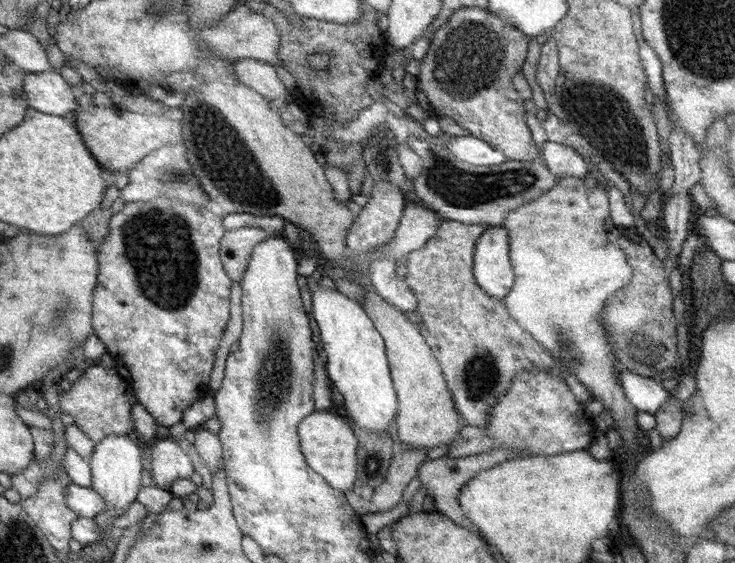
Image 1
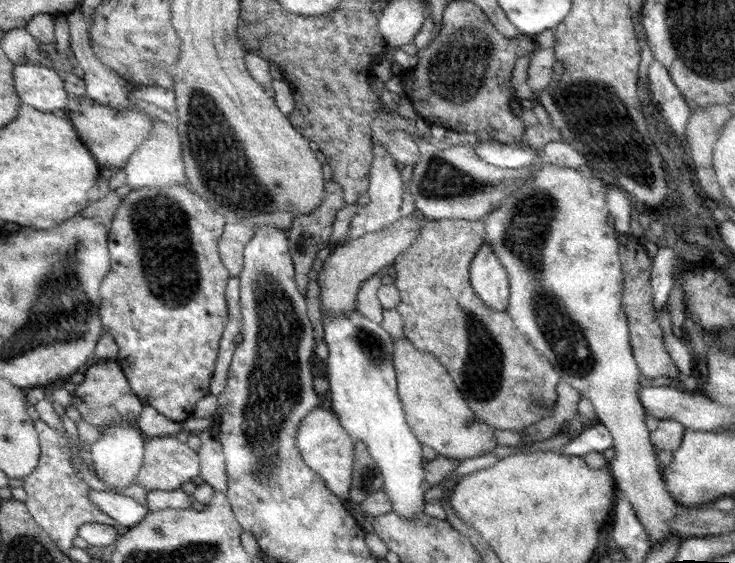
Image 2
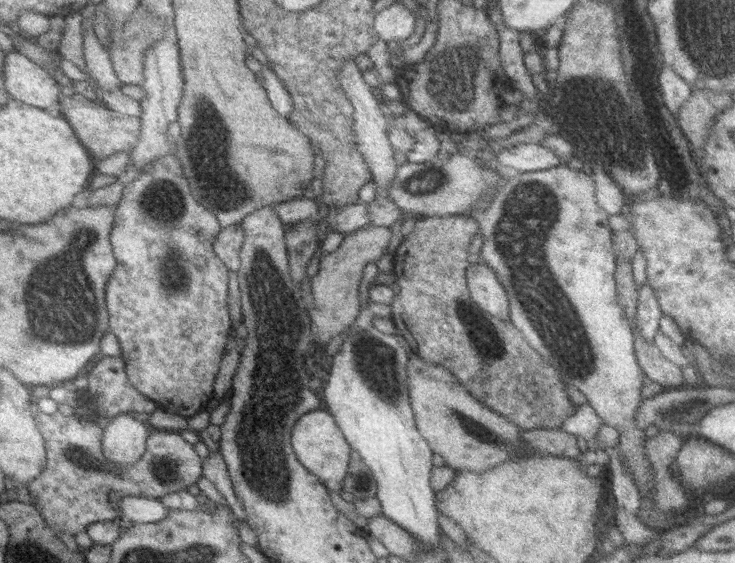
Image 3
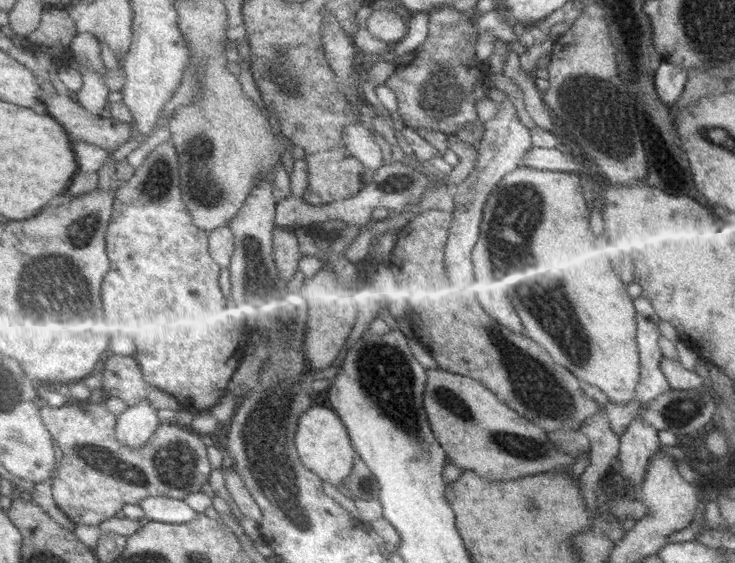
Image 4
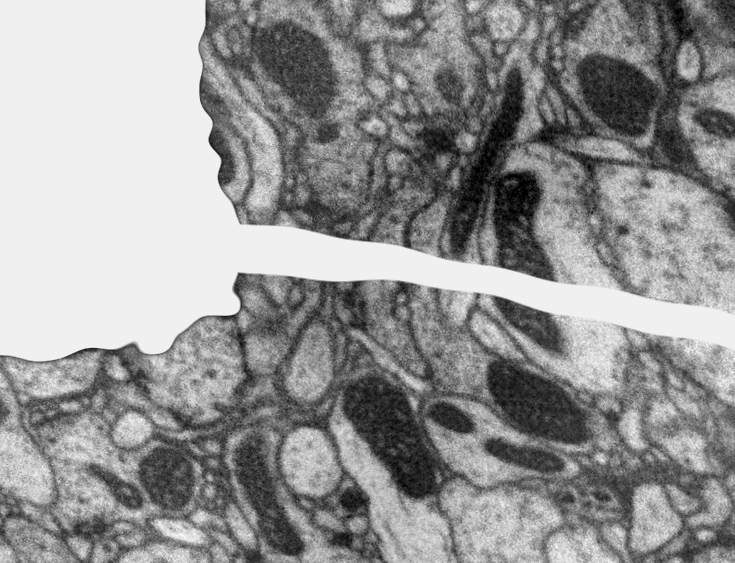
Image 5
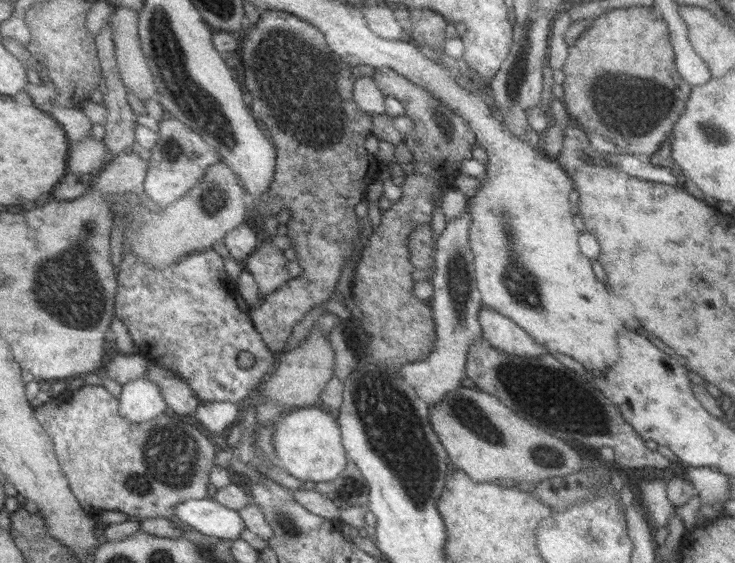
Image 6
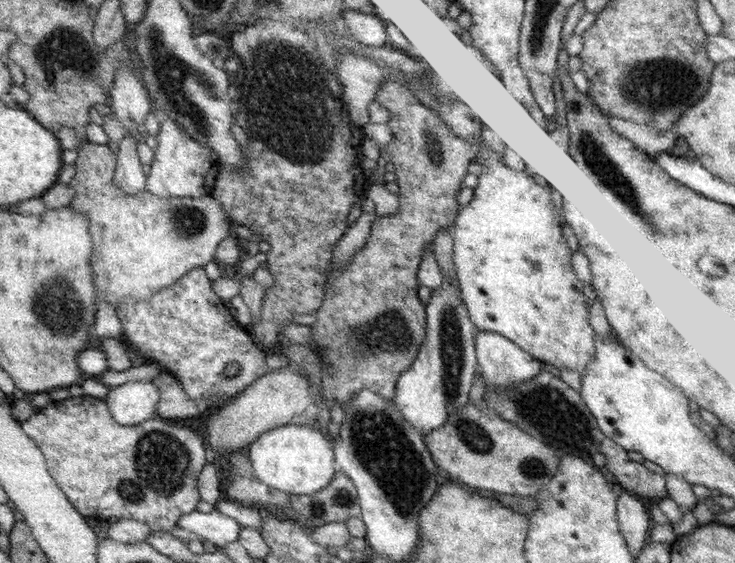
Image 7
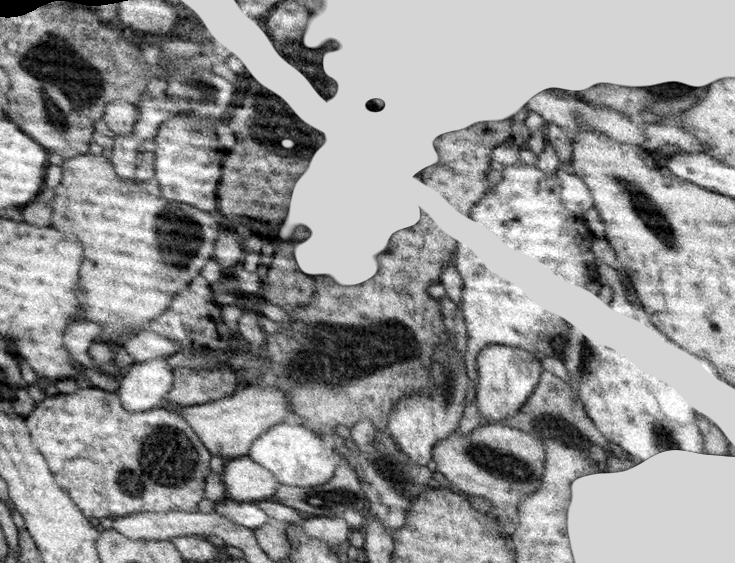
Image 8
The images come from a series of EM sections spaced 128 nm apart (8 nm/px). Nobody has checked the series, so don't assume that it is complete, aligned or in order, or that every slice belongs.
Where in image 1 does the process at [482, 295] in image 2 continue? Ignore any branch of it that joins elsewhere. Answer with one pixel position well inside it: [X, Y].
[494, 270]

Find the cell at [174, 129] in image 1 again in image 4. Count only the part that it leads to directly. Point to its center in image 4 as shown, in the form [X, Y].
[106, 133]

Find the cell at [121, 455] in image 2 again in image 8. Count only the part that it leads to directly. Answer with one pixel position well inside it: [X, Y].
[146, 383]

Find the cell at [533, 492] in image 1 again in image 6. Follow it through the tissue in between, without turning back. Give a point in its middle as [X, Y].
[491, 529]

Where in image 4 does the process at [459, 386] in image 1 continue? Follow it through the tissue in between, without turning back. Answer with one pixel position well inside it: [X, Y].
[464, 339]

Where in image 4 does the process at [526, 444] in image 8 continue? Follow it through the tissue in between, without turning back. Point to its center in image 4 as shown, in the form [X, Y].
[483, 435]

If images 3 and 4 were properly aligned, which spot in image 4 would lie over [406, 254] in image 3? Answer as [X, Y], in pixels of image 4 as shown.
[399, 255]

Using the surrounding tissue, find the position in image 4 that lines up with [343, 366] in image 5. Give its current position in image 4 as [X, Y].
[354, 346]

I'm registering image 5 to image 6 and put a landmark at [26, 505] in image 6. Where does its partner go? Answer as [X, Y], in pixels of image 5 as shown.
[23, 517]

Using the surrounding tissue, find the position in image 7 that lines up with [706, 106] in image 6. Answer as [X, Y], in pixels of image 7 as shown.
[721, 91]

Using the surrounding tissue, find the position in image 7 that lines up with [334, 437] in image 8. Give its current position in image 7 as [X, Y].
[333, 437]

